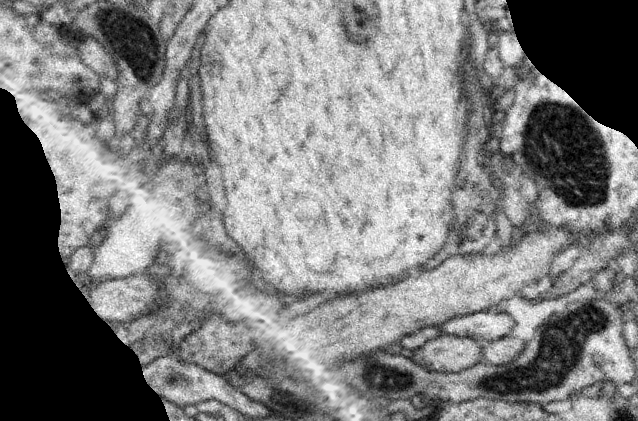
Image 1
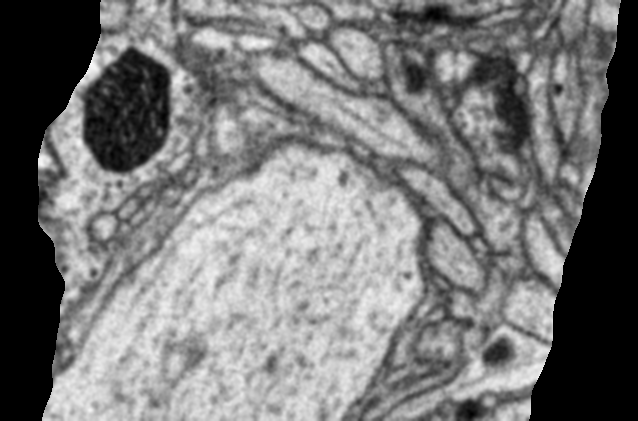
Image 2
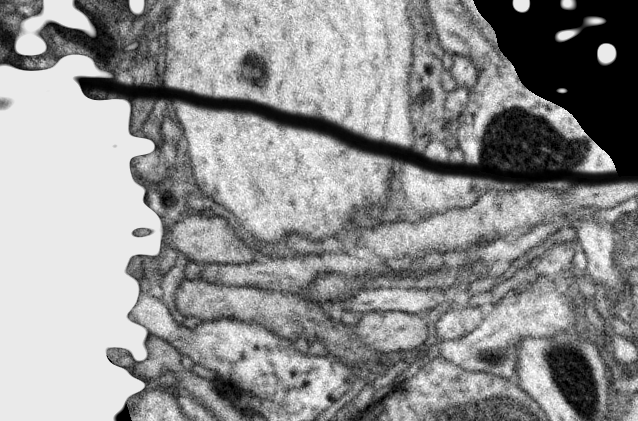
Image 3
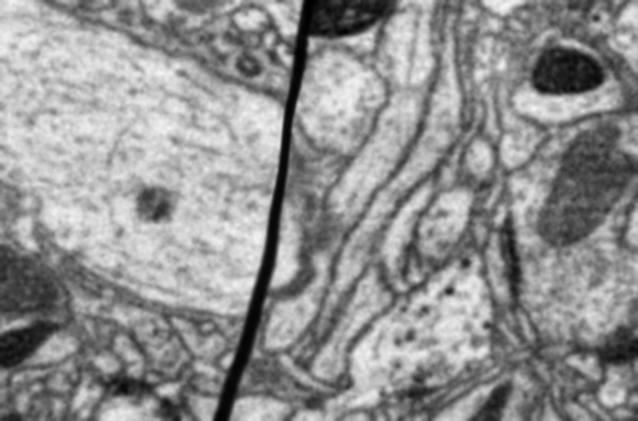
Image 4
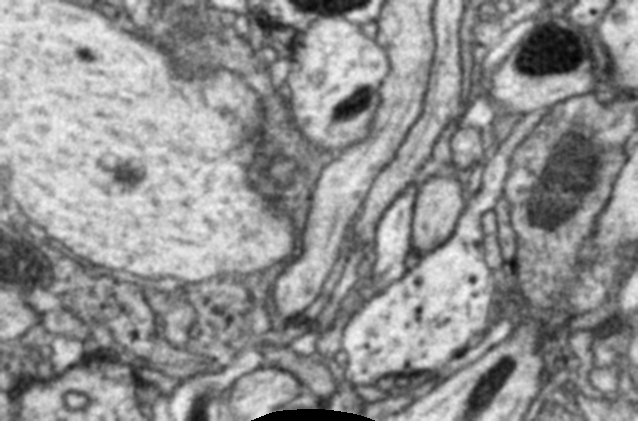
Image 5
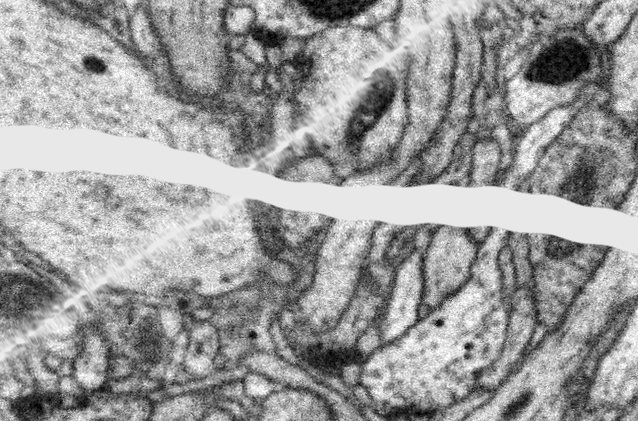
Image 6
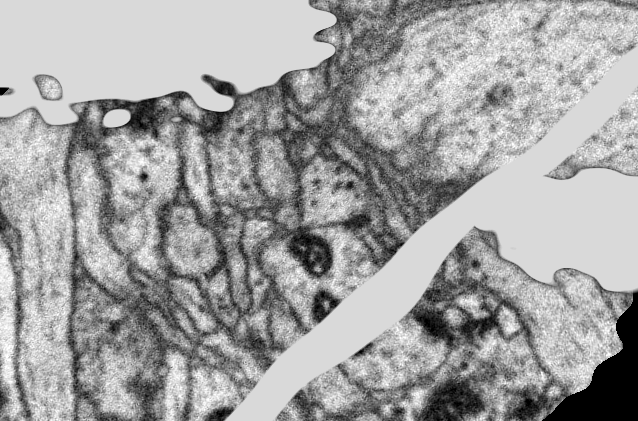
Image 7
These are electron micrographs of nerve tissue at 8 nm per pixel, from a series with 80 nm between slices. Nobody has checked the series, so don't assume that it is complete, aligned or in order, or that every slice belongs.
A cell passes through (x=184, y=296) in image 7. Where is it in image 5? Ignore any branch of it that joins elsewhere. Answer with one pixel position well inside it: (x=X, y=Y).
(x=469, y=144)

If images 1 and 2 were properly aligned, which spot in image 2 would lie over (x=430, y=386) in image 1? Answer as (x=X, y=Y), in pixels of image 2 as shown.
(x=385, y=34)

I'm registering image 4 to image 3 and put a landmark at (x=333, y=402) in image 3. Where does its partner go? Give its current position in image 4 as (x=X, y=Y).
(x=484, y=292)

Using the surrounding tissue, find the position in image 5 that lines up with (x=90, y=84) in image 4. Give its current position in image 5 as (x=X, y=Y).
(x=71, y=58)

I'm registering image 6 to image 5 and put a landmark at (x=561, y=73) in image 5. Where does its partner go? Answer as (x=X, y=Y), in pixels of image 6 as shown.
(x=581, y=80)

